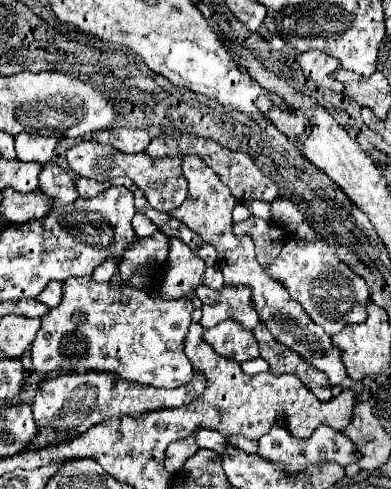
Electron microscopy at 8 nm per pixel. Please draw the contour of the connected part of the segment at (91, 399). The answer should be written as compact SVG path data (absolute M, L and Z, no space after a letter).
M63 374L39 382L37 396L33 402L33 416L37 420L37 436L27 448L47 448L49 444L61 444L73 440L73 436L85 434L89 428L101 424L109 418L141 418L147 412L163 408L179 408L191 404L205 390L205 376L195 374L189 384L173 390L157 390L151 386L139 386L121 380L113 374Z

